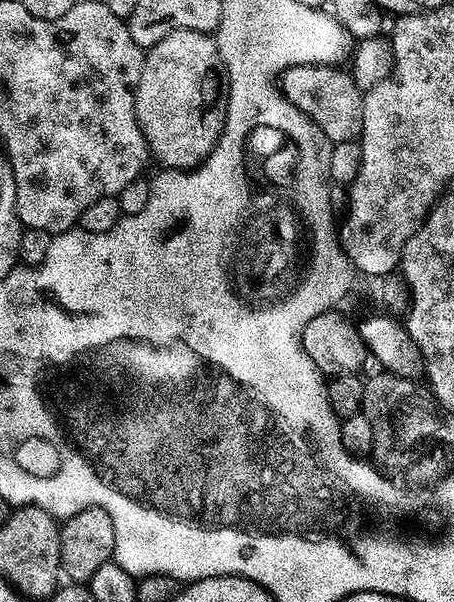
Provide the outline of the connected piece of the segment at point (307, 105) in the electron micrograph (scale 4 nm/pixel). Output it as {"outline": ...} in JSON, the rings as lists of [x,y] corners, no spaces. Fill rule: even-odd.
{"outline":[[[291,65],[278,78],[287,102],[297,107],[331,142],[356,140],[363,126],[363,94],[346,68],[333,65]]]}

